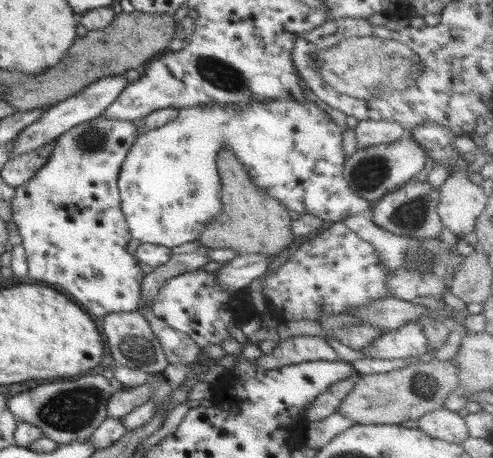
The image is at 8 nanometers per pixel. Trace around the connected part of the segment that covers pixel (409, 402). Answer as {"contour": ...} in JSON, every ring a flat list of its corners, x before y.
{"contour":[[449,360,411,363,392,372,360,376,338,412,358,425,400,425,444,407,447,396,457,390,459,384,457,367]]}

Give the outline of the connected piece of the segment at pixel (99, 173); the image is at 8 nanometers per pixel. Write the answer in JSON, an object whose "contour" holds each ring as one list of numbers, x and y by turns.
{"contour":[[98,116,96,119,86,121,86,123,78,124,72,129,64,132,56,141,54,141,54,150,48,163,42,169,36,172,25,185,15,187,15,197,11,200,12,216,15,225,17,226,18,234,22,238,22,246,25,248,25,255,27,258,27,265,29,268,30,282,38,280,48,284,58,286,56,290,62,290,66,294,70,294,76,303,79,304,88,314,103,318,109,312,132,312,139,308,141,300,141,282,144,276,142,269,144,266,126,251,126,246,132,240,129,232,124,213,121,209,121,198,119,195,119,188,117,185,120,168,128,155,130,147,134,145,136,138,139,136,140,130,128,120,108,120]]}

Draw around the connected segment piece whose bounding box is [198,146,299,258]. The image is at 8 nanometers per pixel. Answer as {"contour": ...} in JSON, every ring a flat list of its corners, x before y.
{"contour":[[227,146,218,152,216,170,221,180,222,208,220,214,209,222,198,238,204,247,231,248,239,255,266,254,274,258,285,248,296,246,299,239,292,234,289,210,252,182,244,165]]}

